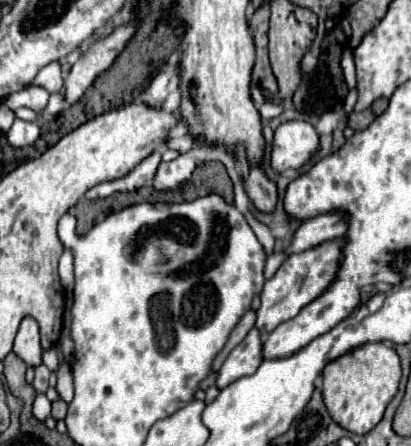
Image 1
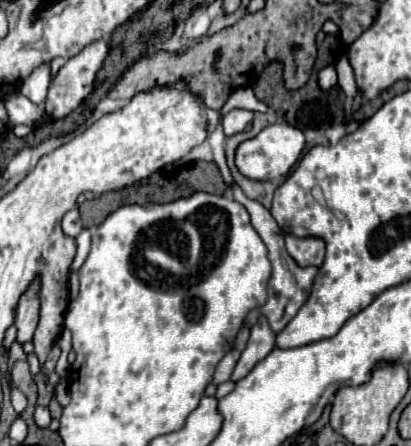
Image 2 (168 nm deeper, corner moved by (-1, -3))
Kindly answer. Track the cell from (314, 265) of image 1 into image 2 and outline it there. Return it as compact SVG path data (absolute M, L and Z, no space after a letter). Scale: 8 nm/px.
M238 185L232 187L232 197L248 209L256 233L262 237L262 241L264 241L266 247L268 247L268 259L270 259L270 263L272 263L272 279L270 279L270 283L268 283L268 287L270 287L270 291L268 291L270 299L268 299L266 305L262 307L262 313L268 317L268 323L270 323L272 331L274 331L274 333L280 333L280 331L288 325L288 321L298 313L298 309L304 305L304 301L308 299L310 289L312 289L312 281L314 281L314 277L316 277L316 267L298 267L298 265L296 265L296 261L286 253L284 233L282 233L280 229L276 229L278 223L274 221L274 217L270 215L270 211L268 211L262 203L248 199Z

